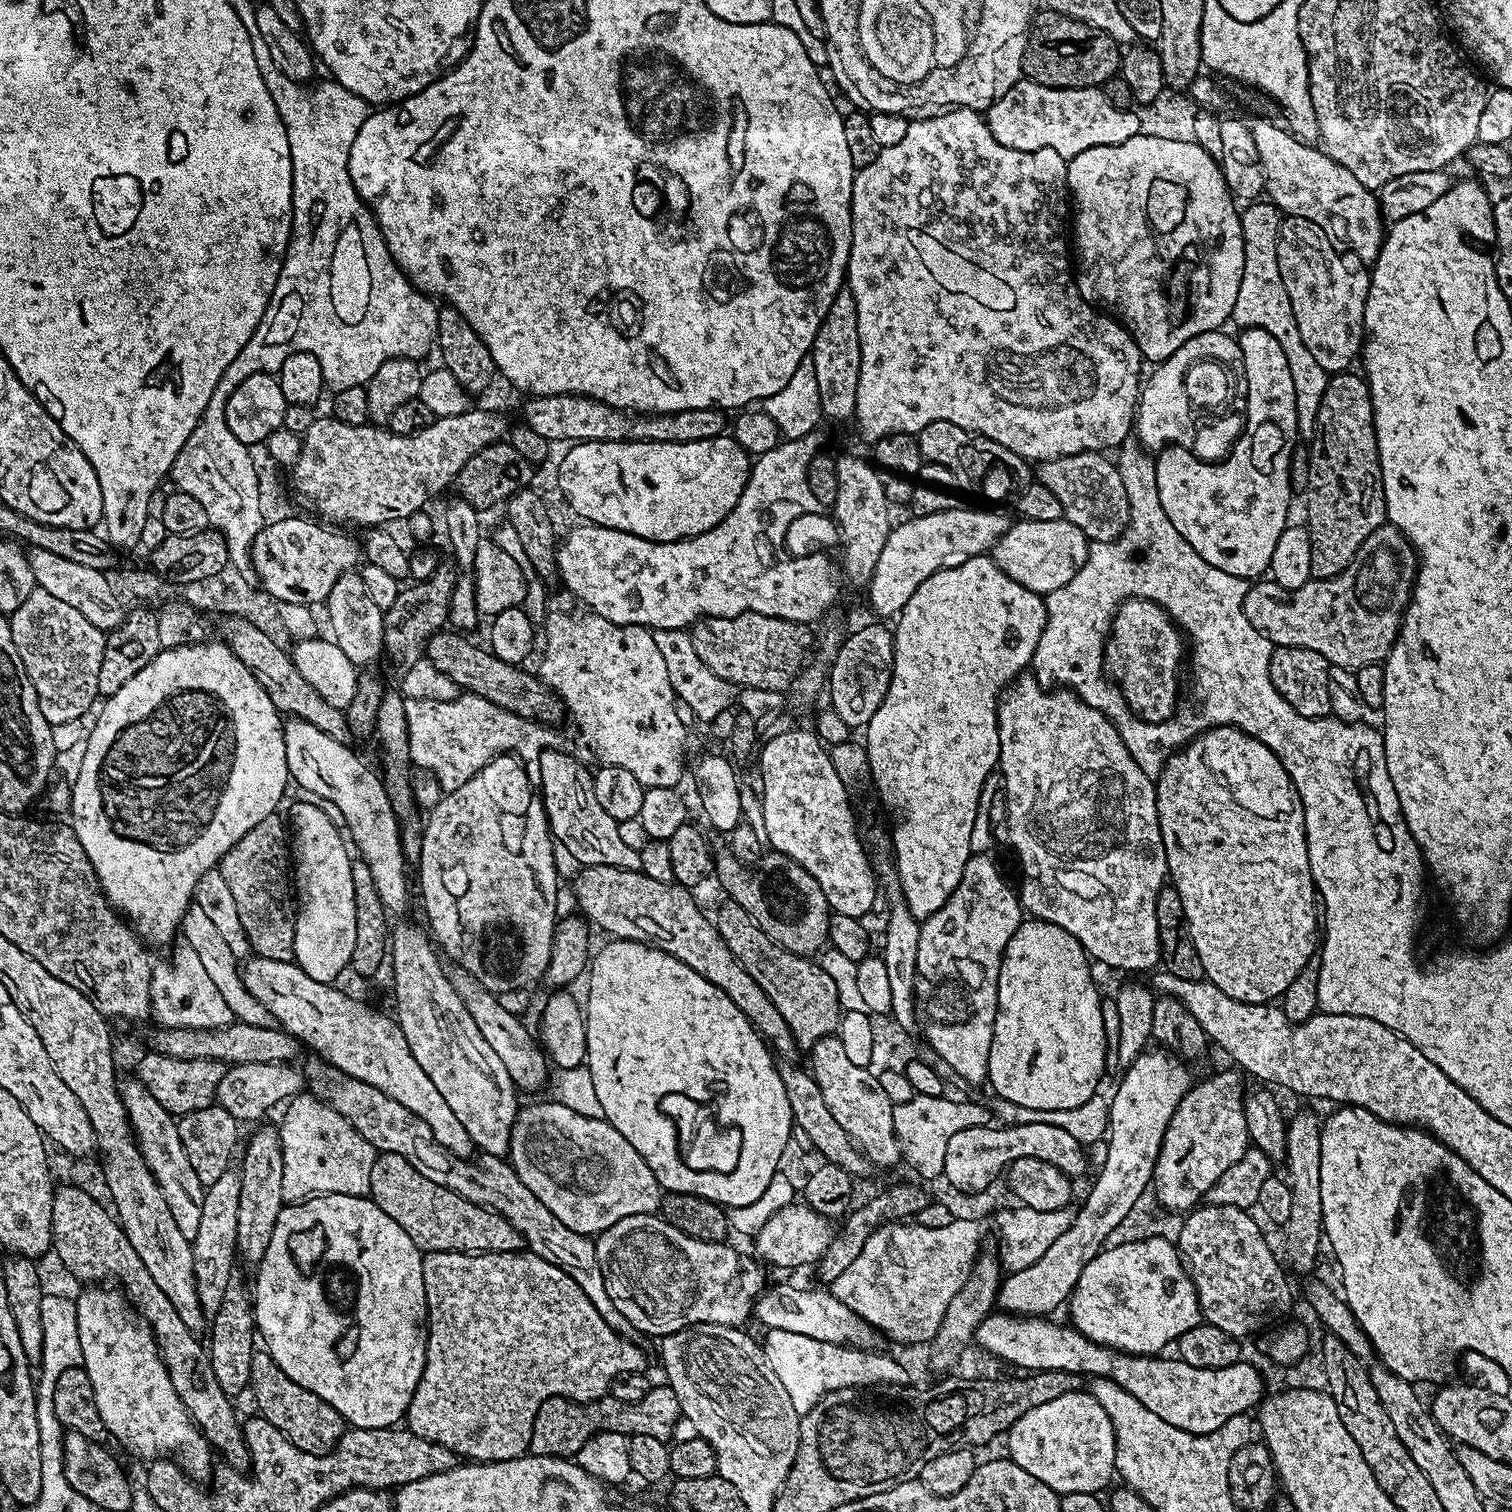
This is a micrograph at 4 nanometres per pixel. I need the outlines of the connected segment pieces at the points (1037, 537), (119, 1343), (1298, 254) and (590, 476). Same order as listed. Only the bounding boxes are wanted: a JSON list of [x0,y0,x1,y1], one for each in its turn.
[[991,519,1090,594],[75,1287,214,1481],[1278,215,1370,374],[559,435,753,542]]

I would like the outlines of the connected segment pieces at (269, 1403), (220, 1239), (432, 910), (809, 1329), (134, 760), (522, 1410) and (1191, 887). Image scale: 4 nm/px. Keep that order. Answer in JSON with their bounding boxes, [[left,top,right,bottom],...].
[[250,1350,346,1452],[192,1171,242,1314],[420,754,558,988],[754,1282,881,1349],[70,642,290,945],[406,1252,648,1462],[1154,726,1318,1004]]

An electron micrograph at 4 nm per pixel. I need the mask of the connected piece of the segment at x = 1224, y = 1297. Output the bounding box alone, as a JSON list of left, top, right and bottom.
[1178,1202,1292,1338]

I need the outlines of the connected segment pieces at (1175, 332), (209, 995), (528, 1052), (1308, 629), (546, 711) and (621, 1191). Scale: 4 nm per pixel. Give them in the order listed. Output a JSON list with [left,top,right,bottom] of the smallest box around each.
[[1068,135,1246,362],[151,941,235,1029],[447,966,550,1089],[1244,522,1418,670],[426,630,562,724],[507,1100,662,1238]]

